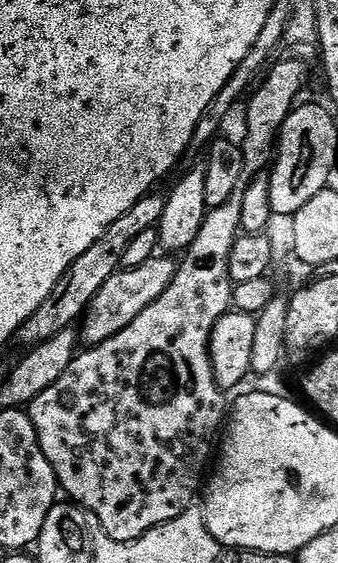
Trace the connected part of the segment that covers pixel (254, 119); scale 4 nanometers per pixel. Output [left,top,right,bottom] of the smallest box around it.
[28,60,306,542]

